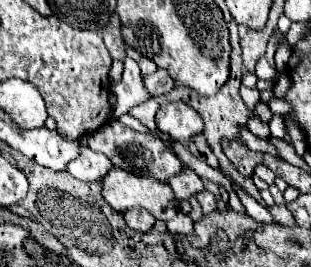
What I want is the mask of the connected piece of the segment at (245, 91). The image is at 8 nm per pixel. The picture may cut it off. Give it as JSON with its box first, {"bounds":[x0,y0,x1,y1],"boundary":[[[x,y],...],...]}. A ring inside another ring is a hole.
{"bounds":[241,87,259,109],"boundary":[[[241,87],[241,97],[249,109],[259,103],[259,89],[257,87]]]}

